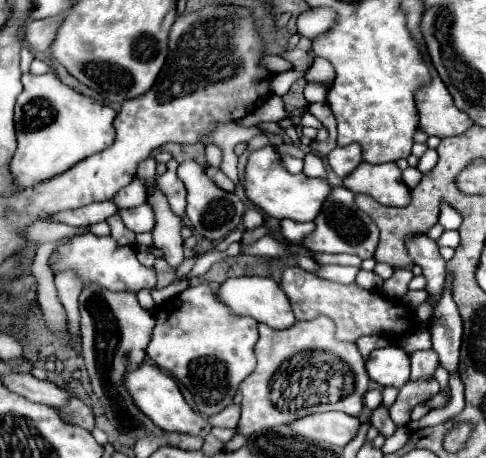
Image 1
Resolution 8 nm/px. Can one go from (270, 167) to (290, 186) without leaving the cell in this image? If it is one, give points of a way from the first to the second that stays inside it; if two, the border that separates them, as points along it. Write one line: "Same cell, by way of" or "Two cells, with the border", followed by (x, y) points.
Same cell, by way of (279, 178)

